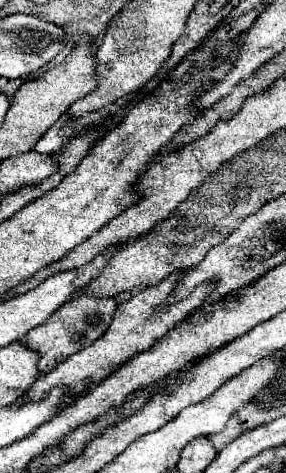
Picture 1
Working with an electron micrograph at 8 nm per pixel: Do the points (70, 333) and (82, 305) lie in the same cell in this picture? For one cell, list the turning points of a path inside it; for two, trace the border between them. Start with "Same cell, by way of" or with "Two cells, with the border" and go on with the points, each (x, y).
Same cell, by way of (74, 319)

